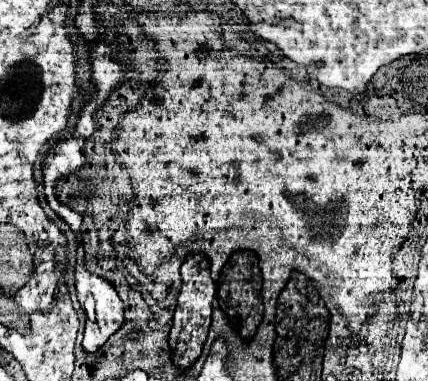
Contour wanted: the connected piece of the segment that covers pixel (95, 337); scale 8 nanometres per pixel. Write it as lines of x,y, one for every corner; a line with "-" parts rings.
78,249
78,257
76,257
74,279
76,279
78,295
92,293
96,299
96,319
86,321
86,331
84,331
84,341
82,341
82,347
86,353
96,353
110,339
110,335
114,335
122,327
122,323
124,323
122,301
120,301
116,289
108,281
100,279
98,275
92,275
84,269
80,249

